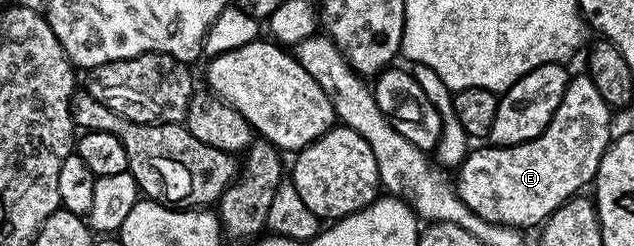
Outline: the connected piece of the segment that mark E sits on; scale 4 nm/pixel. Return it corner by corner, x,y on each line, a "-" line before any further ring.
589,75
571,76
566,83
564,99
560,107
556,107
554,118
548,127
536,139
526,141
523,145
496,145
490,149
478,149
467,152
456,173
458,198
480,219
493,225
511,225
513,229
529,230
529,225
541,226
551,213
557,211
564,202
569,201
579,191
593,182
598,174
600,159
606,154
606,146
612,140
610,133
610,116
612,110
600,99
600,91
596,91
596,83
592,83

